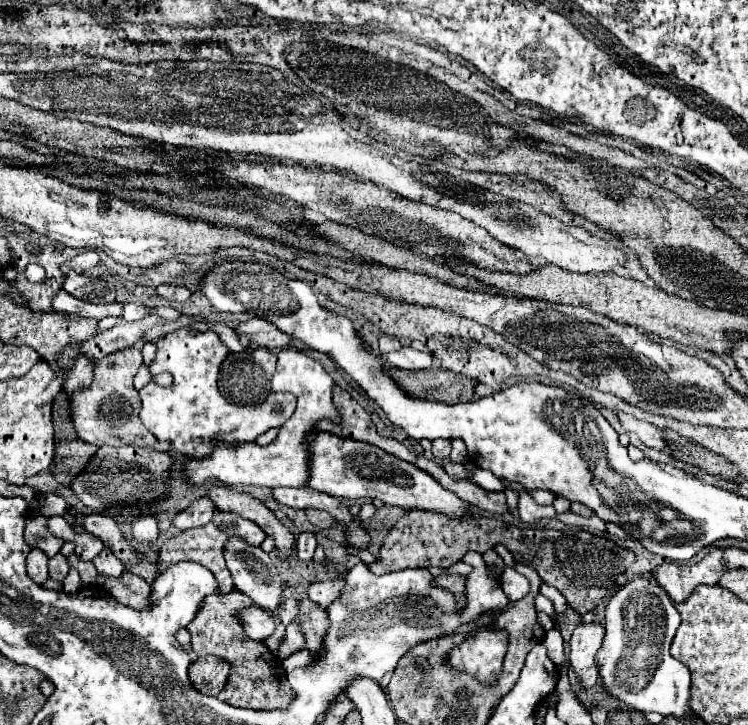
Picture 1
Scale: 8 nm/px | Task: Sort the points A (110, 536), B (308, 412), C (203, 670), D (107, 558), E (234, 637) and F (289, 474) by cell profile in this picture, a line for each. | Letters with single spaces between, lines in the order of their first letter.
A
B F
C
D
E

